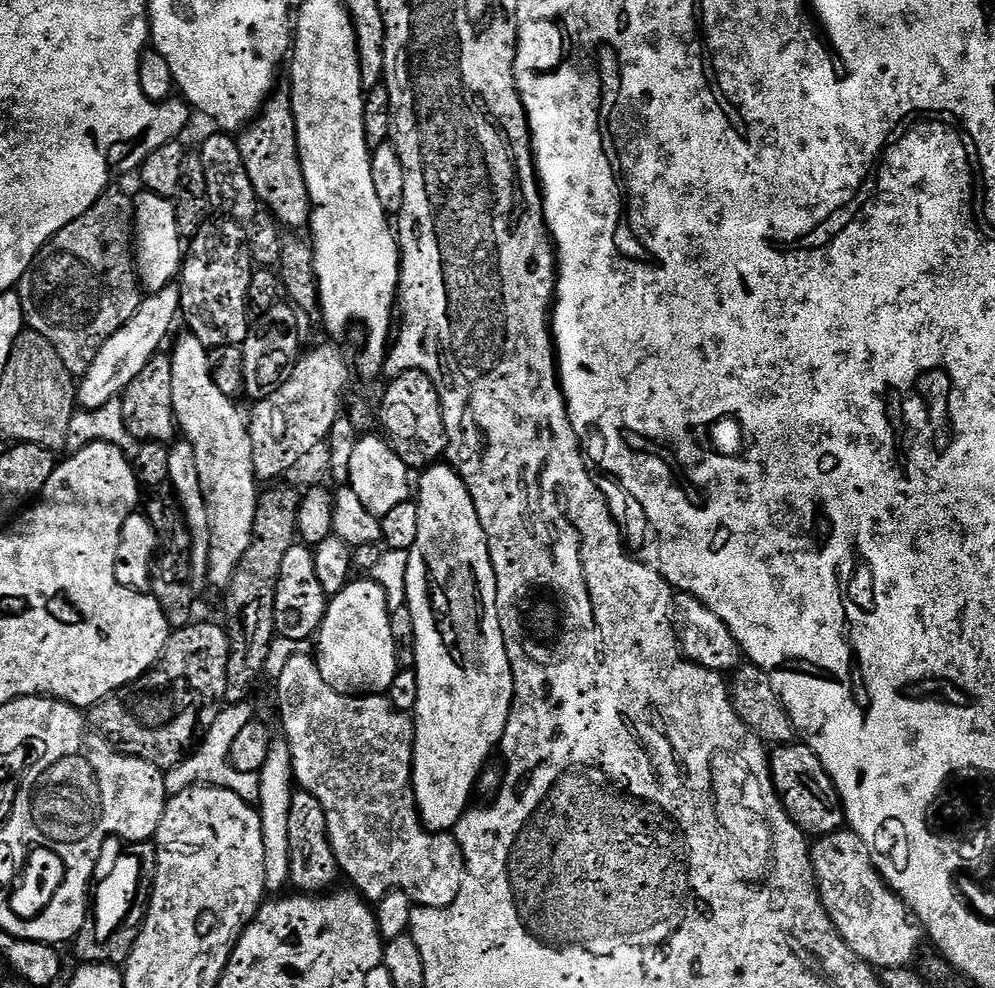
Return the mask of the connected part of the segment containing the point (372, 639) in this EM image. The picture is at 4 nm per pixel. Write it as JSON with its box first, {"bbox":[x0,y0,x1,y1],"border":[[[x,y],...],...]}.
{"bbox":[314,579,398,696],"border":[[[375,579],[348,582],[343,589],[328,602],[324,611],[324,621],[314,640],[314,659],[326,686],[338,690],[338,694],[347,696],[371,696],[387,693],[394,682],[398,669],[396,667],[396,643],[390,634],[390,611],[384,597],[383,586]]]}

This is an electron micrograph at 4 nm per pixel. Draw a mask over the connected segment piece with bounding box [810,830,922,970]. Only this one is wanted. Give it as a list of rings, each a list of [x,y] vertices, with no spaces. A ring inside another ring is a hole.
[[[841,830],[819,837],[810,851],[820,901],[846,946],[877,970],[909,967],[920,944],[920,936],[922,940],[922,929],[914,922],[904,901],[888,887],[873,866],[862,838],[854,831]]]

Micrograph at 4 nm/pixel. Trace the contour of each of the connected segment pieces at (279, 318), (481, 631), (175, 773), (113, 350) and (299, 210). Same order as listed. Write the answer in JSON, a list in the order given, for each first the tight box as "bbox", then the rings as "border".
[{"bbox":[242,302,302,401],"border":[[[277,302],[269,312],[263,313],[259,317],[260,321],[255,321],[254,327],[249,331],[248,341],[242,346],[244,354],[244,392],[252,395],[253,401],[265,400],[292,372],[292,367],[302,355],[300,348],[300,320],[295,307],[284,302]]]},{"bbox":[405,462,514,833],"border":[[[437,462],[431,468],[423,469],[418,476],[418,542],[408,549],[409,564],[405,572],[406,607],[414,614],[414,634],[416,635],[416,666],[415,673],[418,684],[418,698],[414,709],[416,725],[416,745],[412,759],[412,789],[416,795],[416,811],[420,814],[420,822],[429,832],[451,833],[456,823],[462,819],[470,807],[468,799],[472,796],[472,787],[477,787],[482,775],[484,763],[488,755],[497,751],[500,739],[504,736],[506,722],[510,718],[512,699],[514,698],[514,674],[510,670],[510,658],[506,654],[506,642],[502,638],[502,626],[498,622],[498,590],[496,575],[488,549],[488,539],[484,533],[482,522],[478,518],[478,510],[474,510],[474,502],[464,484],[464,477],[447,462]]]},{"bbox":[164,700,260,805],"border":[[[250,700],[227,705],[207,729],[200,743],[184,761],[165,771],[164,785],[169,795],[176,795],[192,787],[215,787],[230,789],[239,795],[247,804],[257,805],[260,801],[260,776],[257,772],[235,771],[232,764],[228,763],[229,750],[238,738],[239,731],[248,726],[255,719],[256,712]]]},{"bbox":[77,285,181,411],"border":[[[177,285],[149,293],[141,301],[130,322],[103,344],[97,358],[91,363],[90,370],[81,377],[77,385],[77,405],[85,411],[96,410],[110,400],[117,399],[142,372],[147,362],[161,351],[160,346],[181,313],[180,306],[181,294]]]},{"bbox":[239,91,313,229],"border":[[[287,91],[279,92],[268,97],[260,115],[247,125],[246,130],[239,133],[240,153],[246,174],[250,174],[257,201],[272,213],[277,224],[285,229],[307,229],[312,219],[313,206],[300,165],[292,97]]]}]

